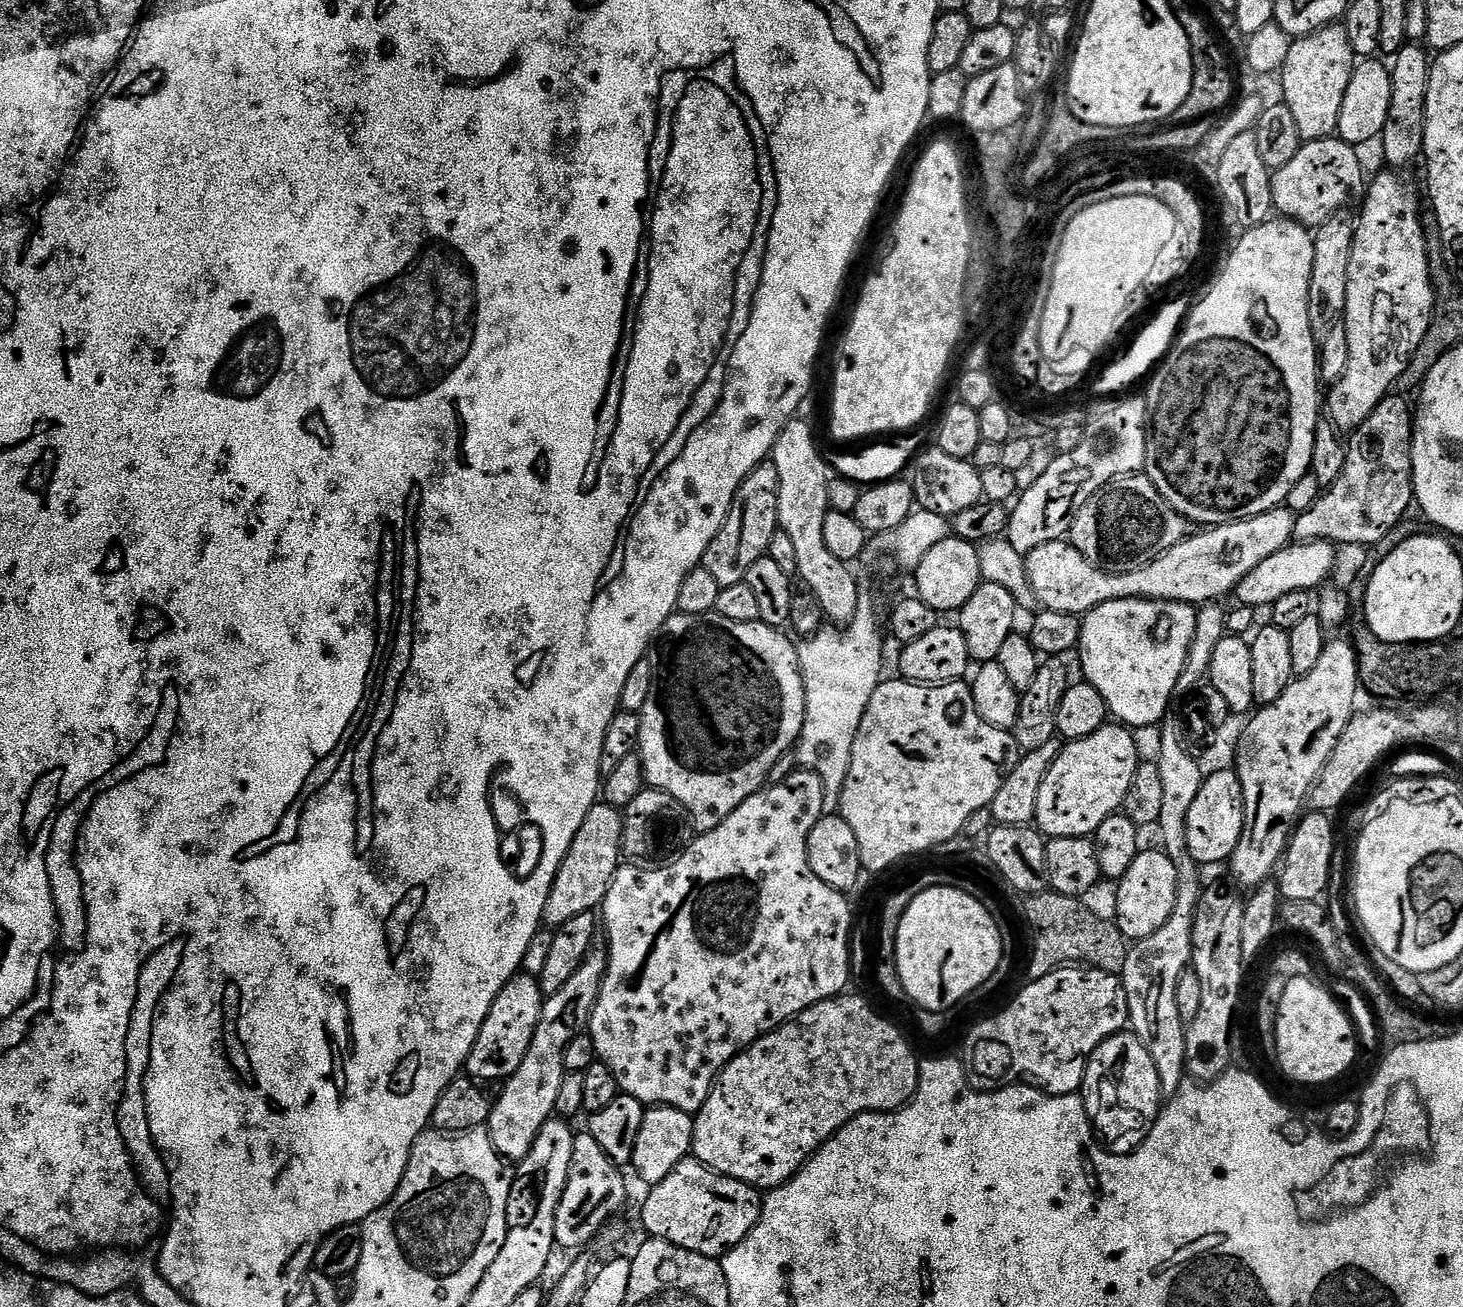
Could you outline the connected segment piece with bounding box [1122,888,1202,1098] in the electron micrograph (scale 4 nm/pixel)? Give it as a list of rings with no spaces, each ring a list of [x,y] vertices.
[[[1176,888],[1176,901],[1170,918],[1157,932],[1150,934],[1150,938],[1137,940],[1131,945],[1132,949],[1129,950],[1128,957],[1124,960],[1124,972],[1122,971],[1124,989],[1128,995],[1131,1031],[1144,1043],[1150,1058],[1154,1058],[1160,1087],[1163,1095],[1168,1098],[1175,1097],[1186,1080],[1186,1065],[1184,1063],[1186,1058],[1186,1042],[1184,1041],[1186,1022],[1180,1017],[1179,994],[1180,982],[1184,979],[1194,960],[1192,932],[1196,928],[1196,905],[1199,904],[1201,895],[1202,892],[1184,892],[1184,888]]]

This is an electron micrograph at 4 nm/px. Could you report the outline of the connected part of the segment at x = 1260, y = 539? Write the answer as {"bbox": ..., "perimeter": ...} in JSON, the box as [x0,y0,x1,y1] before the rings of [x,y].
{"bbox":[1140,506,1296,606],"perimeter":[[[1281,506],[1249,520],[1218,524],[1200,530],[1197,536],[1189,535],[1157,560],[1140,567],[1144,572],[1144,598],[1199,606],[1219,601],[1227,592],[1235,593],[1252,570],[1293,543],[1296,519],[1291,508]]]}

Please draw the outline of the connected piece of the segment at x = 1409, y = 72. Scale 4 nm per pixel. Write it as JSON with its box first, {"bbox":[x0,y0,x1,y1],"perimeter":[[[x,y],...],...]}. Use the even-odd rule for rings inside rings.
{"bbox":[1382,42,1430,168],"perimeter":[[[1408,42],[1396,56],[1396,65],[1391,65],[1392,102],[1390,114],[1382,133],[1384,140],[1384,156],[1393,164],[1391,167],[1404,168],[1407,164],[1419,161],[1424,155],[1424,135],[1426,134],[1426,94],[1428,93],[1428,74],[1430,71],[1430,56],[1416,42]]]}

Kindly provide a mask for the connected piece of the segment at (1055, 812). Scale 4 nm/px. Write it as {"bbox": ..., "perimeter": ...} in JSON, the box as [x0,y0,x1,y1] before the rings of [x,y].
{"bbox":[1035,722,1142,837],"perimeter":[[[1109,722],[1081,740],[1069,740],[1063,745],[1038,792],[1035,827],[1045,837],[1095,837],[1096,832],[1111,816],[1125,807],[1128,792],[1142,763],[1133,729]]]}

